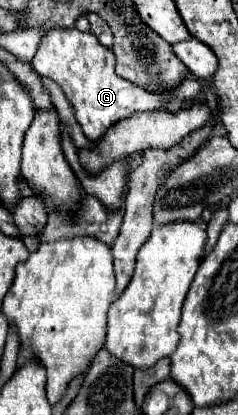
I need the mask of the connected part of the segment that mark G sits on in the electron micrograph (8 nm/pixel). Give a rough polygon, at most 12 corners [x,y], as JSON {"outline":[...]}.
{"outline":[[48,30],[32,66],[62,86],[88,140],[166,106],[116,76],[90,32]]}

